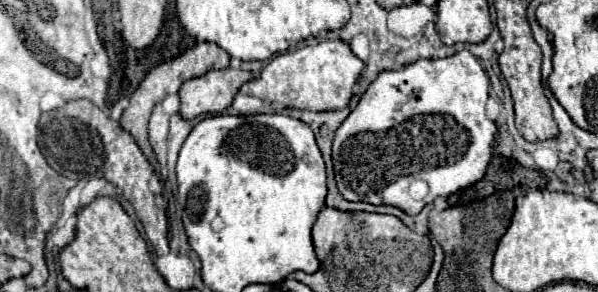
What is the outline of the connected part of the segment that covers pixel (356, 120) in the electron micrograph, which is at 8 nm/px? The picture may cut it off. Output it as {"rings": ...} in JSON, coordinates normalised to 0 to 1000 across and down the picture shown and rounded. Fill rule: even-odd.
{"rings":[[[781,168],[741,202],[701,202],[671,236],[640,243],[607,318],[600,360],[570,421],[557,476],[560,613],[580,688],[657,702],[691,736],[734,668],[754,668],[808,613],[821,551],[831,428],[811,394],[818,264]]]}

